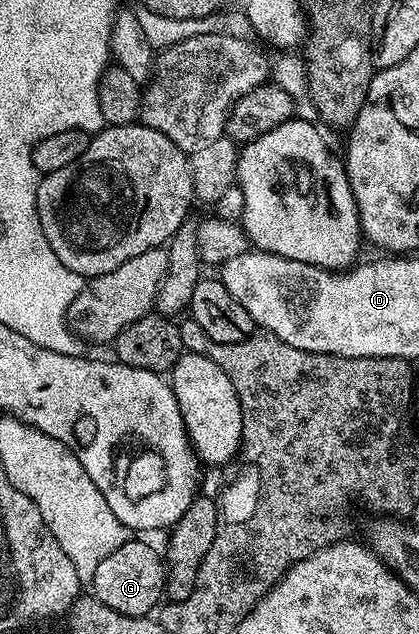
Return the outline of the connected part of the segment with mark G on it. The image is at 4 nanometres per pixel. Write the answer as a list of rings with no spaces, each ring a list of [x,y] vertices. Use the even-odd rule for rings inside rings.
[[[126,542],[121,544],[121,548],[117,548],[117,552],[109,552],[109,556],[105,556],[101,564],[97,564],[97,572],[93,572],[89,586],[90,589],[95,589],[92,590],[94,597],[101,604],[113,608],[113,612],[121,612],[130,618],[148,617],[152,613],[150,610],[154,611],[160,605],[165,594],[164,559],[160,551],[158,554],[147,542]]]

